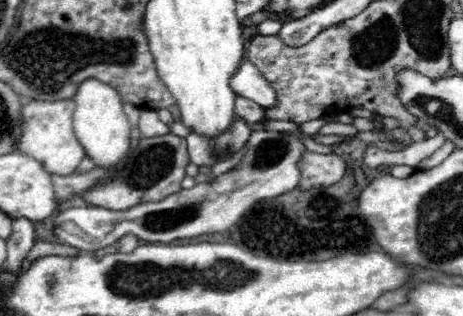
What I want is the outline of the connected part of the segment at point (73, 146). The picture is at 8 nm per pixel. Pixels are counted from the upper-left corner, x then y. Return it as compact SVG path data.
M33 100L33 102L29 102L23 108L25 132L21 136L21 144L17 144L17 150L39 160L49 174L75 172L79 162L85 156L85 150L79 144L73 124L71 124L73 114L75 114L75 102L73 100L57 100L57 102Z

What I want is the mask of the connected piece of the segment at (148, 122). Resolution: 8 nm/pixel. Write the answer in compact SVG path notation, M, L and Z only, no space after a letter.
M143 108L139 118L139 132L143 136L163 136L163 134L169 134L169 126L159 120L157 110Z

